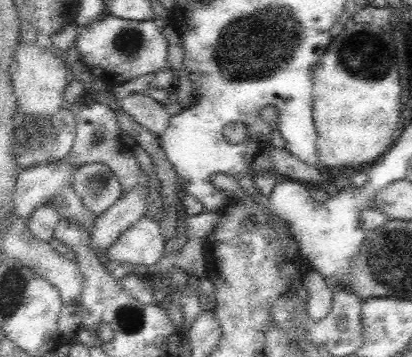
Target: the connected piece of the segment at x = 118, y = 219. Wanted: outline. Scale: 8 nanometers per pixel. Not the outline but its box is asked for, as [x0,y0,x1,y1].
[90,190,146,254]

